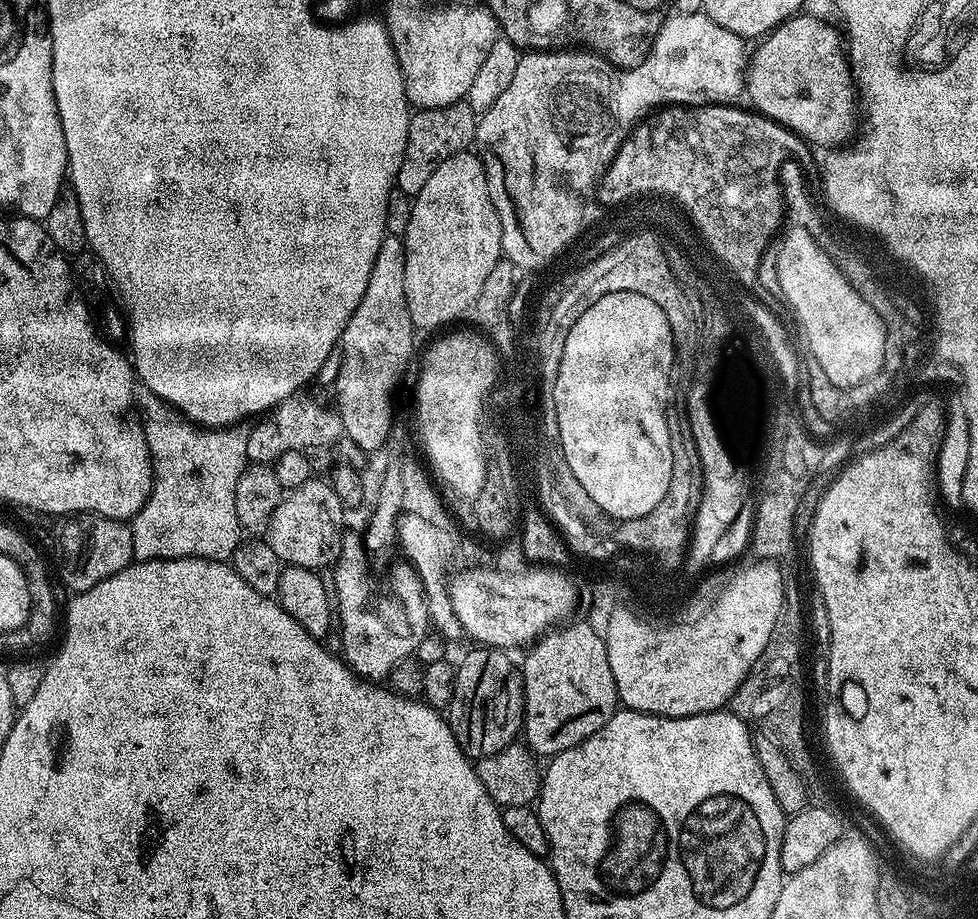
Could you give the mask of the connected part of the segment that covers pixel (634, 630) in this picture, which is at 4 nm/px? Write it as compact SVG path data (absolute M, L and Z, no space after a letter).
M752 562L749 568L744 568L724 589L720 592L720 597L712 604L709 612L704 612L697 618L693 624L677 624L672 622L667 626L656 627L654 625L646 626L633 622L632 616L627 616L622 610L618 610L616 614L618 618L610 618L608 625L602 630L604 645L608 651L610 658L610 674L614 674L614 682L616 683L616 694L619 703L625 709L633 712L649 712L651 716L697 716L698 714L706 714L707 712L719 712L731 701L732 695L738 690L740 683L748 677L748 673L755 668L759 661L760 655L766 650L767 644L771 640L772 631L775 623L778 622L779 614L784 609L784 580L785 573L780 573L781 565L776 562Z

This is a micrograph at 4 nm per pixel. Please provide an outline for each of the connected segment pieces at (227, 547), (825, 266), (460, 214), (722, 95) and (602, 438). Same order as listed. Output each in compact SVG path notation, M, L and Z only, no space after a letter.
M143 391L136 392L136 404L141 413L144 411L148 415L143 426L152 456L152 492L139 514L130 521L133 557L137 561L177 560L187 556L231 561L232 553L242 542L238 513L234 510L234 486L238 486L238 478L249 465L246 454L249 425L241 422L226 428L205 428L181 416L155 391Z
M799 226L789 229L776 256L780 292L788 299L804 331L811 359L816 360L828 383L835 388L858 386L871 375L878 374L886 363L884 319L840 273L837 262L820 248L806 229Z
M465 150L446 158L446 162L442 162L442 166L430 174L426 186L422 186L412 200L410 222L402 237L406 254L404 293L413 329L440 328L475 305L482 290L480 262L494 262L494 258L502 258L500 243L494 242L496 236L502 236L502 226L490 198L490 186L479 155L475 151Z
M703 11L688 12L685 16L668 16L664 25L660 27L658 38L654 42L653 48L656 56L651 56L652 72L656 72L656 80L660 84L668 84L668 88L684 88L684 92L704 92L704 96L696 96L696 106L705 104L731 105L746 88L746 73L750 63L750 48L744 37L738 34L730 34L718 22L714 22L709 16L704 15Z
M619 292L598 298L564 340L554 382L561 448L597 509L616 522L649 514L670 485L674 447L664 407L670 404L665 383L676 354L672 332L650 298Z

